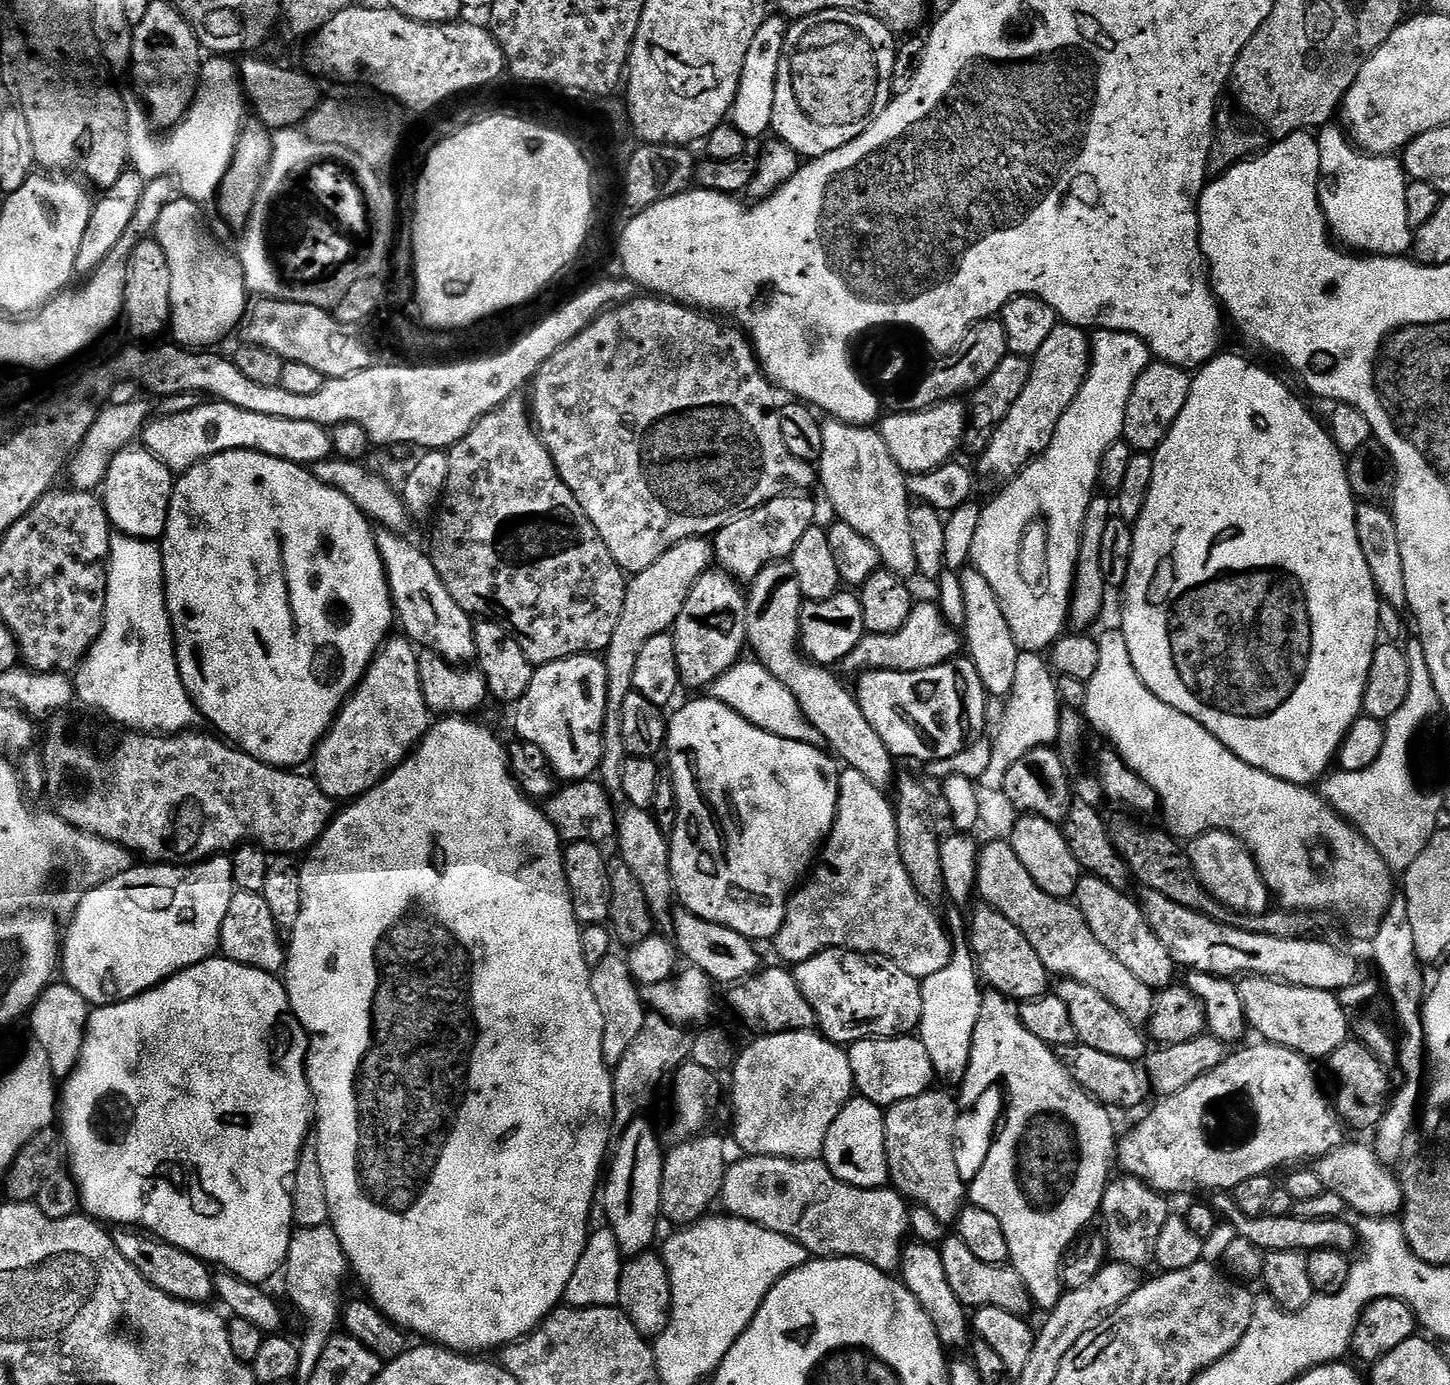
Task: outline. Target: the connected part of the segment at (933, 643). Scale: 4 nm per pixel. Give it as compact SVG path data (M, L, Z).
M913 603L910 618L906 618L906 626L894 634L865 634L862 642L850 650L850 654L842 661L842 668L855 674L863 674L869 670L877 672L917 672L930 670L948 660L955 660L962 652L962 636L948 625L946 617L940 613L936 604Z

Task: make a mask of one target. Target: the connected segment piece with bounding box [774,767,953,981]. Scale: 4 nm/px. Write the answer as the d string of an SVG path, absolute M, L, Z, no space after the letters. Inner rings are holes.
M845 767L840 774L840 808L832 832L826 838L822 855L803 886L797 887L788 901L788 913L780 932L774 937L776 952L789 965L795 966L827 948L848 948L893 960L906 974L923 981L942 970L952 958L953 937L940 925L937 909L920 899L918 890L902 866L898 854L898 826L893 801L888 800L878 786L868 781L866 774Z

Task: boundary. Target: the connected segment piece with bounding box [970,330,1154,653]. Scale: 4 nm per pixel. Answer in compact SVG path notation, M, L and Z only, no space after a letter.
M1100 330L1091 337L1091 342L1092 366L1088 377L1082 390L1078 390L1078 398L1074 398L1066 414L1062 414L1050 446L1013 480L1007 481L1001 487L1004 489L988 505L985 503L981 507L978 530L974 533L971 567L980 572L986 582L990 582L990 590L994 590L1002 614L1006 614L1010 634L1014 634L1014 642L1021 652L1043 653L1065 635L1064 624L1069 623L1083 518L1098 488L1102 454L1106 454L1106 450L1110 450L1110 446L1123 437L1130 390L1134 390L1134 382L1138 382L1140 375L1154 360L1148 345L1129 332Z

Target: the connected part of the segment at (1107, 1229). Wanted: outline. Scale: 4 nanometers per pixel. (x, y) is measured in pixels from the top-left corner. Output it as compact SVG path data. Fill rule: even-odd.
M1121 1175L1120 1180L1116 1179L1109 1179L1098 1213L1099 1219L1101 1221L1104 1219L1104 1240L1108 1243L1109 1254L1112 1255L1109 1257L1117 1264L1129 1264L1131 1268L1143 1269L1144 1264L1151 1265L1153 1263L1154 1242L1158 1242L1158 1230L1162 1230L1162 1226L1166 1226L1170 1208L1164 1201L1167 1199L1161 1193L1154 1191L1152 1187L1142 1183L1138 1178Z

